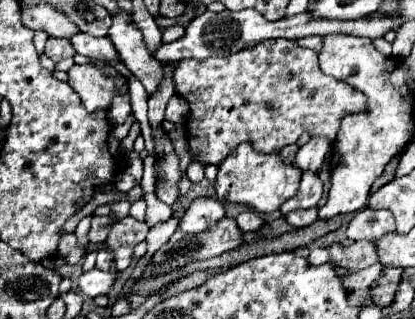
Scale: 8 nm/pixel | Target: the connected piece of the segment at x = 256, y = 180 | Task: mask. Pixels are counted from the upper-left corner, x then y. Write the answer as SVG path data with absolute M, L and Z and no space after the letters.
M241 143L221 161L215 179L215 191L217 197L225 203L241 203L255 209L257 213L273 213L299 191L299 181L301 171L293 165L285 165L279 159L279 153L261 155L253 151L249 143Z

